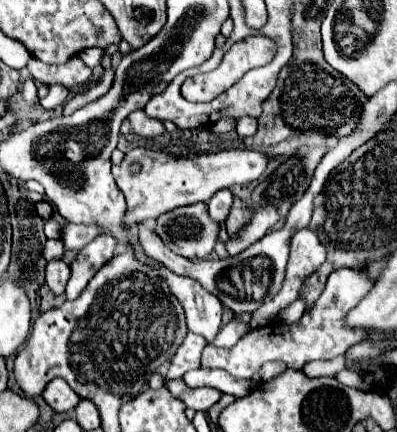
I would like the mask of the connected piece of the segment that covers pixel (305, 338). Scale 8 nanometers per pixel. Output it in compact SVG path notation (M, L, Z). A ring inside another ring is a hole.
M338 269L328 277L326 289L316 301L316 305L304 313L304 317L288 327L280 321L270 323L266 327L250 329L232 349L216 349L212 345L206 345L202 353L202 367L208 369L224 369L236 379L250 379L256 369L266 361L284 361L290 369L302 369L306 363L322 359L334 359L336 355L346 353L352 345L366 339L366 331L362 329L346 329L342 319L344 315L360 303L360 299L370 291L372 279L366 269Z

